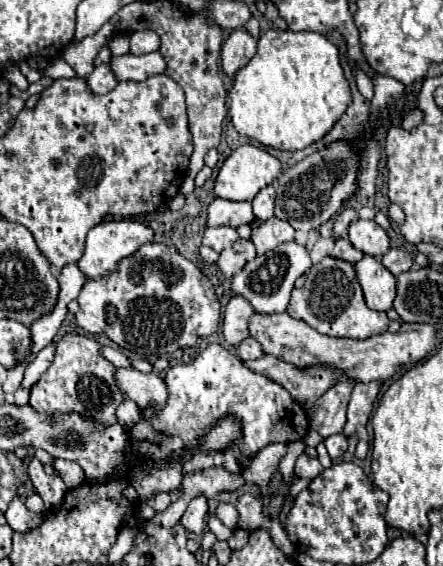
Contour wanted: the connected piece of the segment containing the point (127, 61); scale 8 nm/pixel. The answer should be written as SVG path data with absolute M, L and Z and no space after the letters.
M150 52L150 54L126 54L120 58L112 58L112 70L118 80L146 80L152 74L164 74L166 72L166 60L160 56L160 52Z

